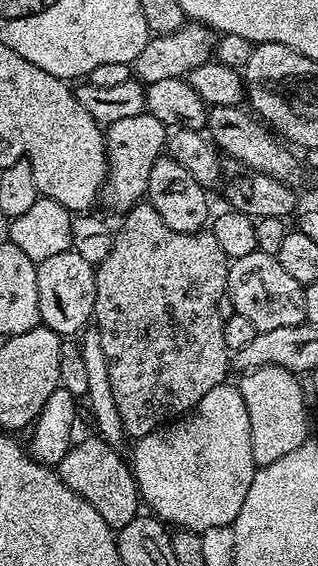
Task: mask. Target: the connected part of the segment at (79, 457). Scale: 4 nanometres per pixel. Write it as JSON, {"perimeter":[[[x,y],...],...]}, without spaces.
{"perimeter":[[[91,437],[84,438],[81,442],[79,439],[69,448],[66,456],[62,456],[58,473],[66,488],[78,492],[78,496],[82,496],[82,500],[86,500],[86,504],[90,504],[90,508],[94,508],[94,512],[98,512],[98,516],[102,516],[102,520],[106,520],[106,524],[118,532],[141,513],[140,490],[125,455],[123,458],[121,451],[103,438]]]}

